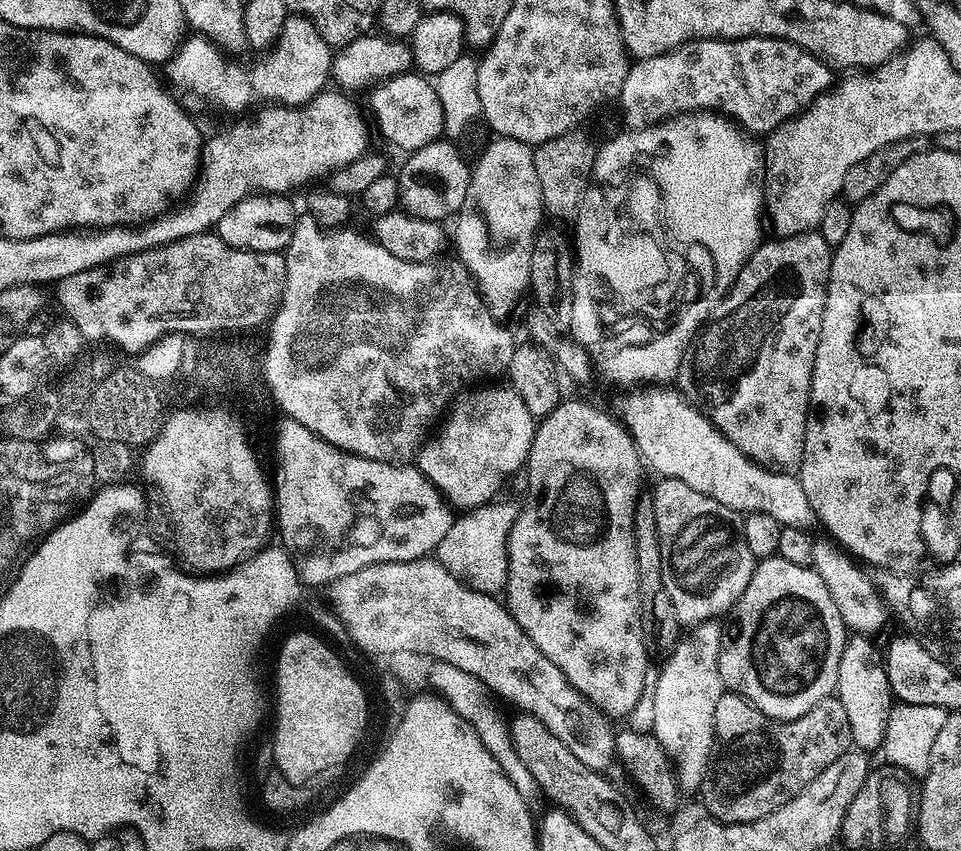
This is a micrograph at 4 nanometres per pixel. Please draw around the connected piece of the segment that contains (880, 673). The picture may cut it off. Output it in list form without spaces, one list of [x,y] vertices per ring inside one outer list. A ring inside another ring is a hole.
[[[852,634],[845,639],[842,658],[838,662],[838,682],[835,695],[840,697],[850,721],[853,745],[860,750],[879,749],[884,742],[886,722],[894,703],[892,687],[888,681],[886,656],[872,645],[867,636]]]

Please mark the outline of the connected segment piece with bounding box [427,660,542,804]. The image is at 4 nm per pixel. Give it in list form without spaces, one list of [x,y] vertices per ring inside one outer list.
[[[441,660],[435,661],[431,667],[427,669],[427,683],[430,688],[432,686],[431,691],[435,695],[441,696],[468,723],[474,730],[474,734],[478,734],[478,738],[482,738],[482,746],[486,746],[486,750],[490,750],[490,758],[494,758],[494,762],[498,762],[498,766],[502,768],[502,772],[510,779],[524,801],[534,804],[538,798],[541,799],[542,793],[538,782],[534,779],[534,774],[530,773],[530,770],[523,765],[521,758],[518,758],[518,752],[515,750],[511,738],[509,721],[506,718],[504,721],[504,716],[500,713],[501,705],[494,699],[487,686],[478,682],[478,678],[474,678],[474,674],[466,674],[466,670],[458,670],[458,666],[450,666]]]

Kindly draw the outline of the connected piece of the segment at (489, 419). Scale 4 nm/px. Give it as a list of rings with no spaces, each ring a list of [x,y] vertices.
[[[489,383],[487,386],[472,386],[467,390],[457,392],[450,407],[447,409],[446,415],[443,417],[442,423],[435,429],[434,434],[429,435],[428,439],[420,445],[420,451],[417,452],[414,457],[415,467],[420,469],[420,473],[443,494],[445,500],[456,510],[471,510],[480,507],[481,504],[495,501],[497,499],[496,491],[498,491],[516,471],[519,473],[521,469],[525,467],[528,455],[530,454],[530,446],[536,437],[537,417],[532,416],[530,410],[526,410],[526,405],[522,402],[522,398],[518,398],[518,394],[511,386],[499,388],[498,385],[491,384],[492,383]]]

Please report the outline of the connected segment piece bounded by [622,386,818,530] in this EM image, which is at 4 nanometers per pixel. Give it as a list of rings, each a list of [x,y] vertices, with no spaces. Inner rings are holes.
[[[654,386],[649,390],[636,390],[624,406],[623,423],[628,430],[628,435],[636,443],[639,459],[648,463],[660,478],[686,482],[686,486],[694,486],[698,494],[706,494],[714,498],[714,502],[722,502],[722,506],[730,506],[730,510],[741,514],[757,512],[758,514],[770,514],[785,528],[807,528],[809,530],[817,527],[818,521],[814,514],[814,506],[806,499],[802,491],[802,482],[799,475],[791,472],[781,472],[770,468],[764,468],[755,464],[742,450],[738,450],[727,440],[721,432],[697,408],[685,407],[686,401],[679,391],[668,386]],[[685,407],[684,416],[676,420],[676,412],[672,408]]]

